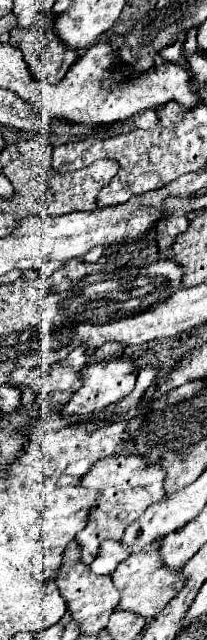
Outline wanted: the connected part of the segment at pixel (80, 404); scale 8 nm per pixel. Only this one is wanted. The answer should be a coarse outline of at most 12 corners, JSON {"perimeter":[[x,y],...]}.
{"perimeter":[[131,359],[89,365],[63,415],[91,415],[133,391]]}

